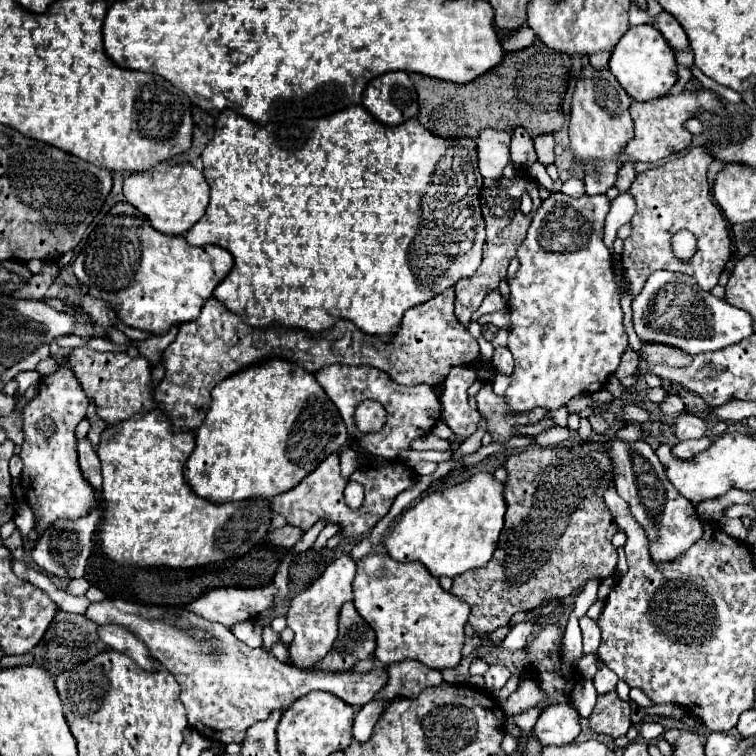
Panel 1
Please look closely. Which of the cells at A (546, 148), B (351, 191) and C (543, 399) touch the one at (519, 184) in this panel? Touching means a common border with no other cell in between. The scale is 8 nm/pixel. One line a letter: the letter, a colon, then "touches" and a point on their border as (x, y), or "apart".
A: apart
B: touches (483, 242)
C: touches (523, 240)

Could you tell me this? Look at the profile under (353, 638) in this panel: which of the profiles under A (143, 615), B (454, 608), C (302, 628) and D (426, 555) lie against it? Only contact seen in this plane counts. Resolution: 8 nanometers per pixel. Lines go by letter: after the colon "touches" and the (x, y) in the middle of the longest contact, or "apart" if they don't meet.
A: touches (334, 671)
B: touches (368, 624)
C: touches (338, 632)
D: apart

